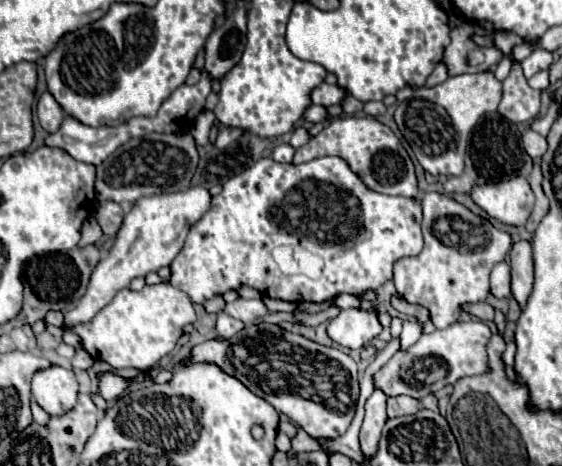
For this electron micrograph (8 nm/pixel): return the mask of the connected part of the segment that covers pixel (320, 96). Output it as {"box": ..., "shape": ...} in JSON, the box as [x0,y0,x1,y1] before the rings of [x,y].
{"box":[310,82,346,106],"shape":[[[322,82],[320,86],[316,86],[316,88],[310,92],[310,100],[312,100],[312,104],[318,104],[318,106],[340,104],[344,96],[346,96],[346,92],[344,92],[342,88],[338,88],[336,84],[330,86],[330,84],[326,84],[326,82]]]}

